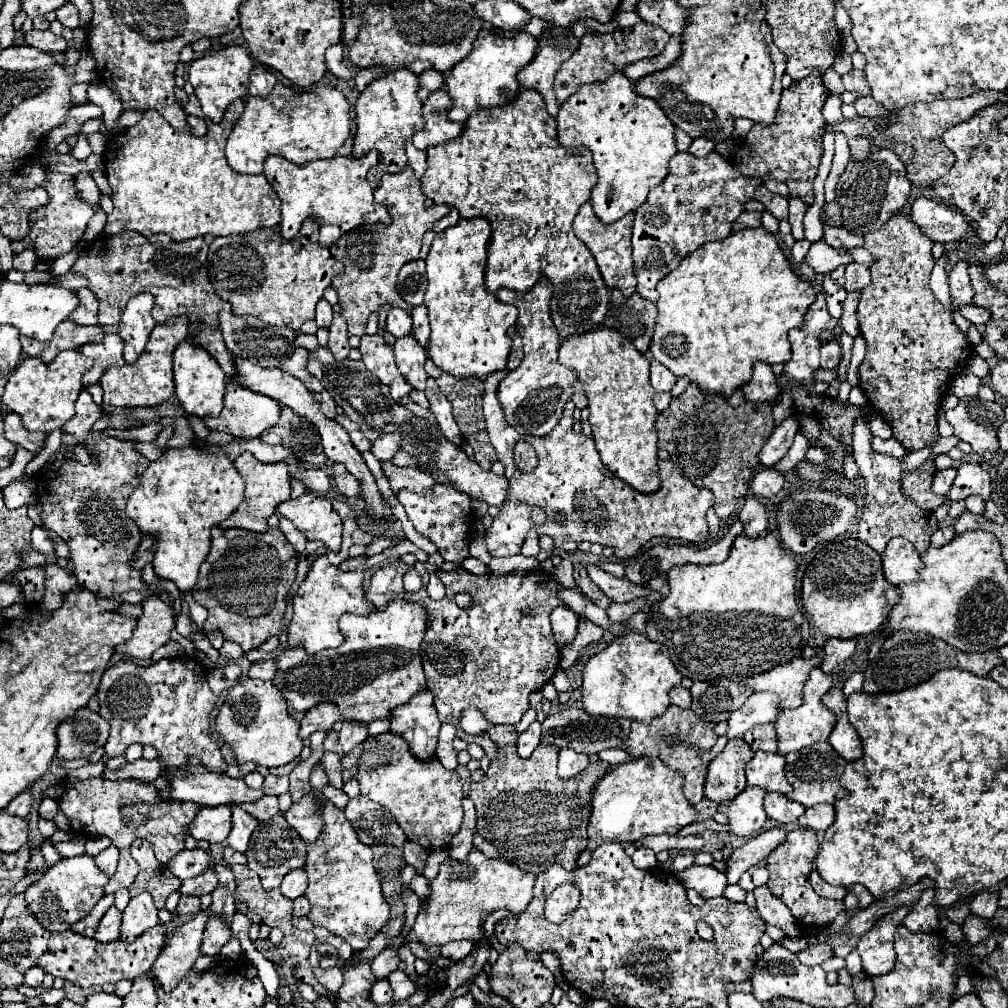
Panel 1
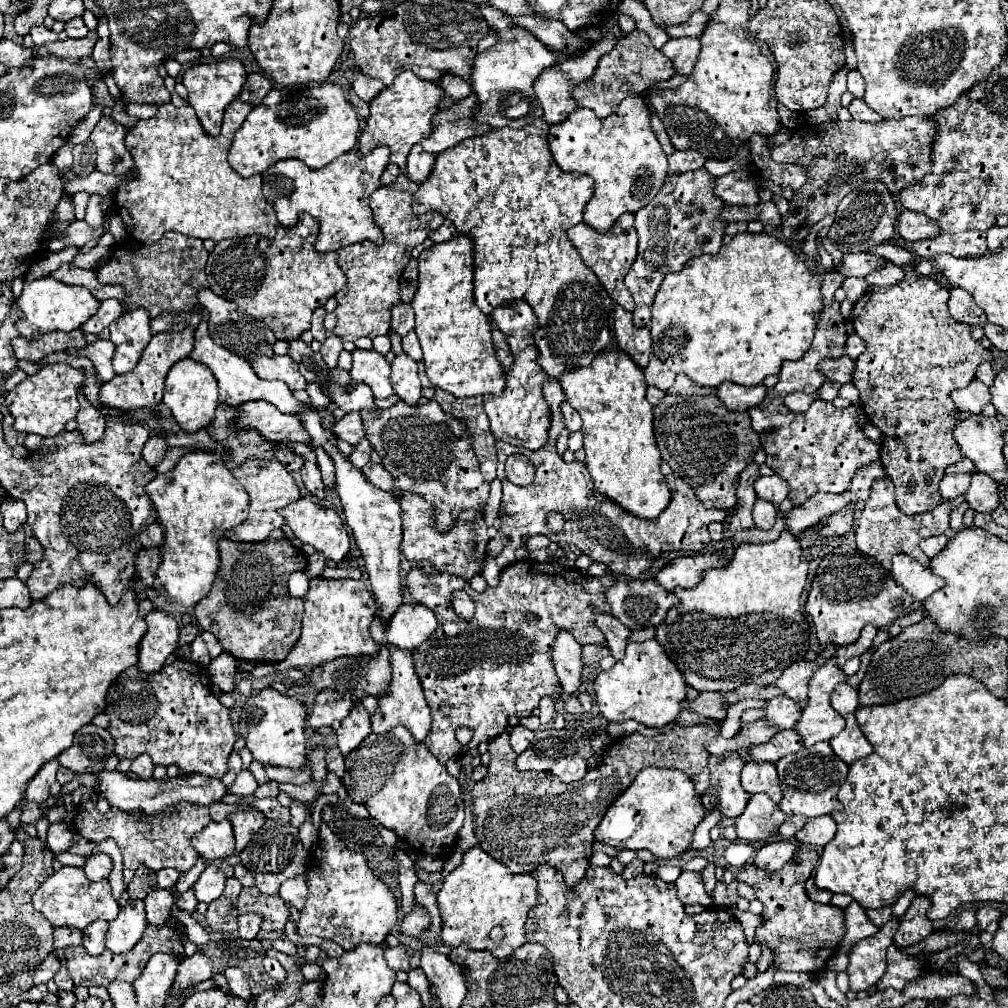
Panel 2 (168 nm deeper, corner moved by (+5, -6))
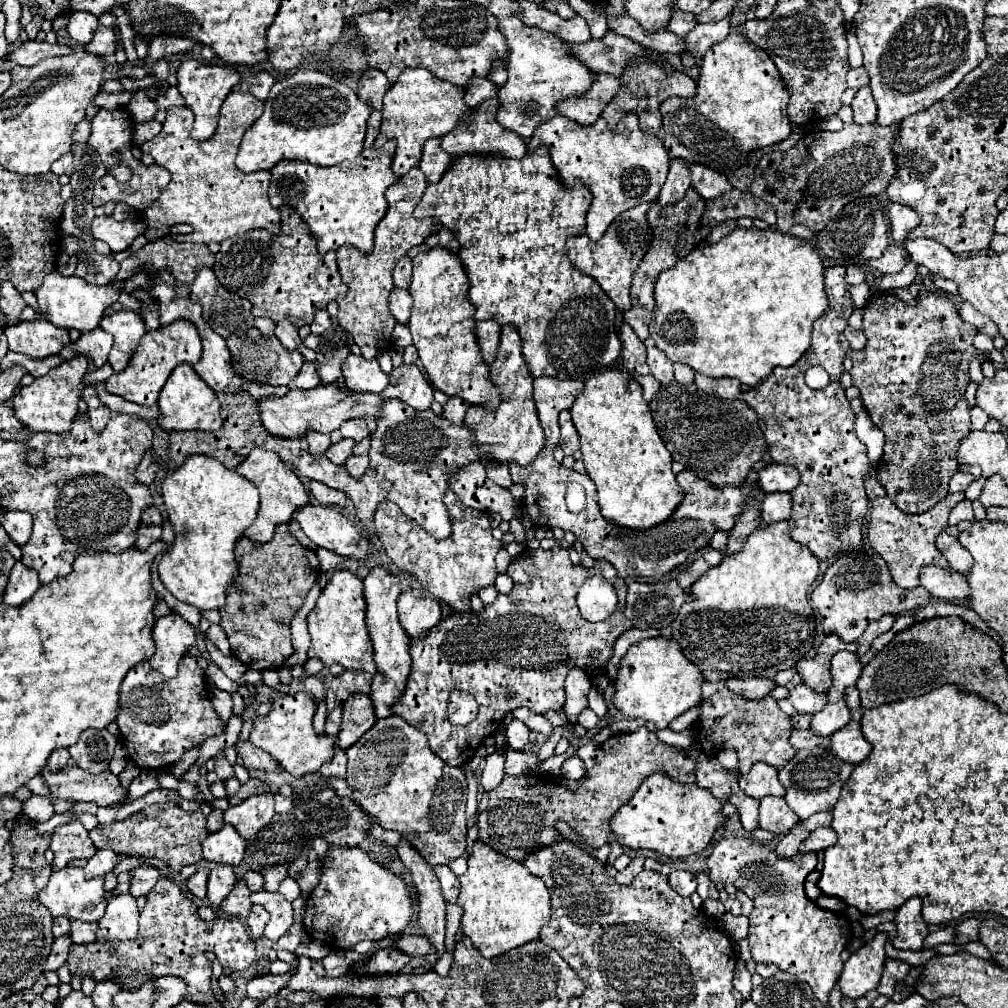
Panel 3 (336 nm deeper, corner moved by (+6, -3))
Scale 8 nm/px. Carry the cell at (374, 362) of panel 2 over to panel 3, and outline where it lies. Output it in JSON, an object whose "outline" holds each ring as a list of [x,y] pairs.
{"outline":[[[349,354],[343,362],[345,384],[353,392],[383,392],[389,386],[389,376],[381,370],[377,358],[367,360],[363,356]]]}

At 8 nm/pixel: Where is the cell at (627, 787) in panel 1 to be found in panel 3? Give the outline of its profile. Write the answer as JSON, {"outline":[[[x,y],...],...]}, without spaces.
{"outline":[[[651,774],[649,778],[645,778],[643,786],[637,788],[633,798],[625,806],[621,806],[617,814],[613,814],[613,822],[609,822],[609,826],[611,826],[613,840],[617,840],[621,846],[627,846],[631,850],[653,850],[667,858],[685,858],[701,852],[713,838],[717,826],[723,826],[725,816],[721,812],[721,806],[723,804],[717,798],[713,798],[709,790],[699,788],[697,784],[689,786],[689,784],[673,782],[673,778],[665,774]]]}

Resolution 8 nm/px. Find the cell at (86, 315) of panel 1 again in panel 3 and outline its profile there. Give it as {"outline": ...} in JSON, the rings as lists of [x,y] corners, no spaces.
{"outline":[[[121,292],[121,296],[119,296],[119,300],[113,304],[113,306],[109,306],[109,310],[105,310],[105,314],[109,314],[109,312],[119,312],[119,310],[133,310],[133,312],[139,312],[139,300],[137,298],[133,298],[129,292]]]}

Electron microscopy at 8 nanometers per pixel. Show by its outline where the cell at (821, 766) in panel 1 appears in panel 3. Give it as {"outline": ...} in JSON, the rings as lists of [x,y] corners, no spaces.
{"outline":[[[817,746],[813,750],[799,750],[795,758],[789,764],[785,764],[785,768],[779,770],[779,780],[787,790],[785,802],[801,820],[809,818],[815,812],[831,810],[839,800],[839,790],[845,784],[845,780],[851,776],[851,772],[853,764],[843,762],[829,748]]]}

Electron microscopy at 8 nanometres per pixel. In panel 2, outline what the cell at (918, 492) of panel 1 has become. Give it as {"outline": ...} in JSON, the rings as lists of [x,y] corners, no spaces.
{"outline":[[[914,265],[904,267],[906,277],[898,285],[890,287],[870,287],[862,299],[854,305],[852,321],[854,331],[866,341],[866,351],[856,359],[856,371],[852,375],[854,385],[860,391],[860,403],[874,427],[882,431],[880,461],[886,469],[886,477],[896,487],[896,505],[906,515],[918,515],[932,511],[940,501],[938,483],[950,463],[958,463],[962,453],[954,441],[954,427],[958,423],[952,417],[958,407],[954,405],[950,393],[954,389],[966,387],[982,361],[992,361],[992,353],[984,349],[970,333],[970,325],[958,323],[948,313],[950,291],[932,277],[918,279],[914,275]]]}

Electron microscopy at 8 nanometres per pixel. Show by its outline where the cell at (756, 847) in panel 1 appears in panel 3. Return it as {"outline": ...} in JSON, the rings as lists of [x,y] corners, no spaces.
{"outline":[[[795,826],[795,828],[791,828],[783,838],[781,838],[781,842],[777,844],[777,848],[775,848],[775,854],[779,854],[779,856],[783,856],[783,858],[789,858],[789,856],[795,856],[797,852],[799,852],[799,844],[805,840],[809,836],[809,832],[807,830],[803,830],[801,826]]]}

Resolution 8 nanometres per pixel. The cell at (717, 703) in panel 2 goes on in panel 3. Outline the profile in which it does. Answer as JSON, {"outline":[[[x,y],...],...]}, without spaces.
{"outline":[[[729,678],[727,680],[727,688],[743,698],[765,698],[775,684],[767,678],[749,678],[749,680],[737,680],[737,678]]]}

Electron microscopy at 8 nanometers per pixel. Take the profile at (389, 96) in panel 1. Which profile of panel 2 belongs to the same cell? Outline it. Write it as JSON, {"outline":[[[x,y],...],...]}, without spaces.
{"outline":[[[406,69],[406,71],[402,71],[402,73],[394,79],[394,83],[392,83],[390,87],[386,87],[386,89],[370,103],[370,119],[366,121],[366,127],[364,127],[364,131],[362,131],[362,135],[360,135],[360,153],[366,155],[366,153],[370,153],[372,149],[376,149],[378,145],[388,145],[388,147],[390,147],[390,151],[392,151],[392,155],[390,155],[390,165],[388,165],[388,169],[386,169],[386,175],[384,175],[384,179],[382,179],[382,185],[394,183],[396,177],[406,169],[406,159],[408,159],[410,149],[412,149],[416,143],[420,143],[422,139],[430,137],[430,133],[432,133],[432,119],[434,119],[434,115],[438,113],[438,105],[440,105],[442,99],[444,99],[444,91],[442,91],[442,87],[440,87],[438,83],[434,83],[434,81],[424,81],[424,79],[416,77],[410,69]]]}

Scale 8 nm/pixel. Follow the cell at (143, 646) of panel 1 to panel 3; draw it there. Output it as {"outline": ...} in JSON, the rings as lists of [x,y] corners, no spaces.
{"outline":[[[169,612],[155,620],[151,636],[157,650],[149,658],[149,664],[163,676],[173,678],[177,674],[179,660],[195,642],[195,628],[179,614]]]}

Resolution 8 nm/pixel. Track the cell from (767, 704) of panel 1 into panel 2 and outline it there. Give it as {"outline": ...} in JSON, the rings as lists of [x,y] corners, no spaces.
{"outline":[[[786,695],[770,699],[764,709],[766,709],[766,721],[776,725],[778,729],[792,729],[802,717],[802,707]]]}

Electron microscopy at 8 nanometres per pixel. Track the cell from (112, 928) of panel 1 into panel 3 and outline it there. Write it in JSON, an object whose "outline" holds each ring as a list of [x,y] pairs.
{"outline":[[[71,922],[71,940],[75,944],[91,944],[97,940],[97,924],[93,922]]]}

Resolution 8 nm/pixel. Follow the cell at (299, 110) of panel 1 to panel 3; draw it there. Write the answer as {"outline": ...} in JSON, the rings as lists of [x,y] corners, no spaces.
{"outline":[[[299,70],[275,82],[265,100],[265,112],[243,134],[235,164],[243,172],[257,172],[271,170],[281,160],[301,160],[317,166],[355,160],[363,150],[369,112],[371,106],[361,102],[339,78],[317,70]]]}

